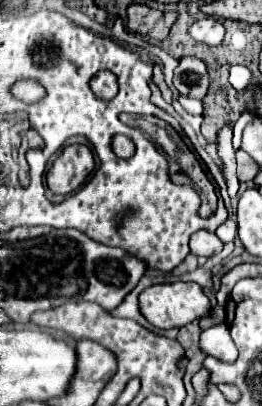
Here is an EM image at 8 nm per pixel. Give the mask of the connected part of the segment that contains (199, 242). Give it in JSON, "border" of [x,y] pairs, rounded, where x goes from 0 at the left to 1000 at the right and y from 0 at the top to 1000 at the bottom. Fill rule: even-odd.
{"border":[[[752,569],[729,579],[721,608],[729,608],[729,623],[752,633],[805,633],[851,613],[851,599],[836,594],[836,584],[821,574]]]}

